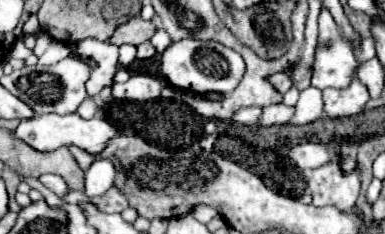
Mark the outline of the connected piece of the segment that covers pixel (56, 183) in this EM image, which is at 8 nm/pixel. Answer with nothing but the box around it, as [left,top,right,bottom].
[40,174,68,196]

